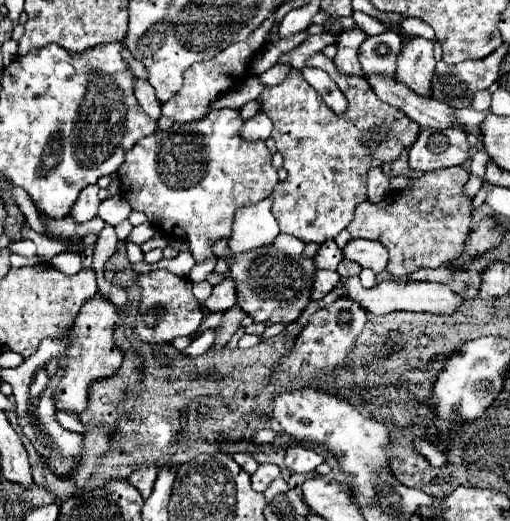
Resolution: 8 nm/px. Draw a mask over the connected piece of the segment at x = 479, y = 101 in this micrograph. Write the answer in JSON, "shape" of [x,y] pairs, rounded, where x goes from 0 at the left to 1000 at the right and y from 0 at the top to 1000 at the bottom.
{"shape":[[[947,173],[947,177],[935,177],[931,180],[931,188],[927,188],[927,200],[924,200],[924,207],[931,207],[931,211],[959,211],[959,200],[963,200],[963,180],[955,177],[955,173]]]}

